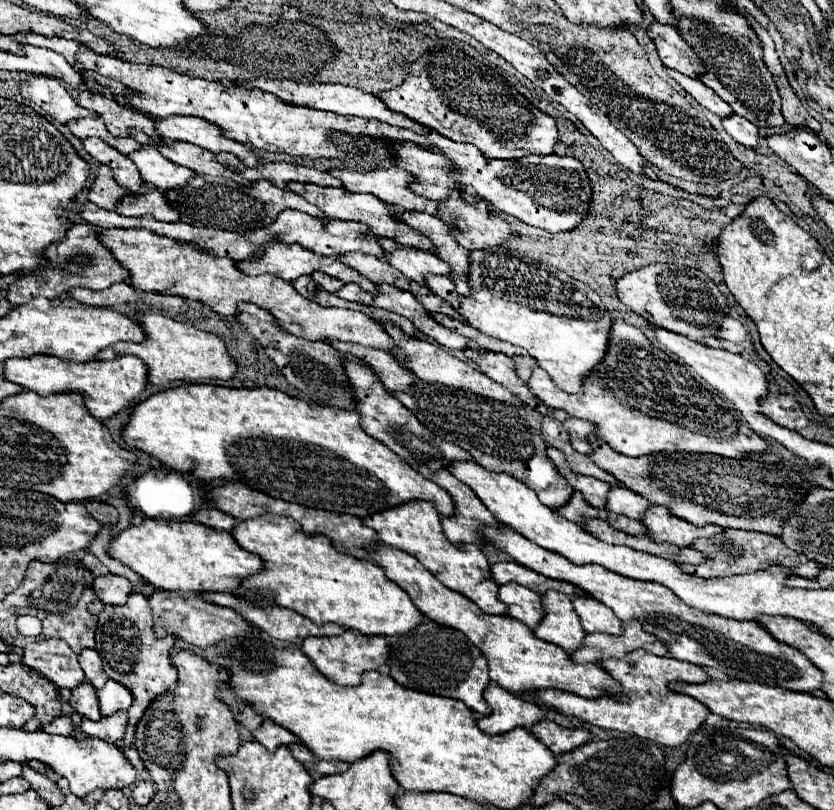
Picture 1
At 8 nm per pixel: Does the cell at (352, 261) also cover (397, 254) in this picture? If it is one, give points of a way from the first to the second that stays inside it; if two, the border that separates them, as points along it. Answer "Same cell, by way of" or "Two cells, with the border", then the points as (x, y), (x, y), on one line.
Two cells, with the border (383, 258), (392, 268), (403, 274), (404, 278), (409, 279)

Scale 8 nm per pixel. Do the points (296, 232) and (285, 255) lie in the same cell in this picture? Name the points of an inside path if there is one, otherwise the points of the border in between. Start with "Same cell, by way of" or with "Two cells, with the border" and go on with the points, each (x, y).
Two cells, with the border (263, 244), (278, 241), (285, 245), (300, 245), (304, 248), (307, 248), (308, 250), (311, 250), (312, 252), (315, 252), (316, 254), (338, 258)

